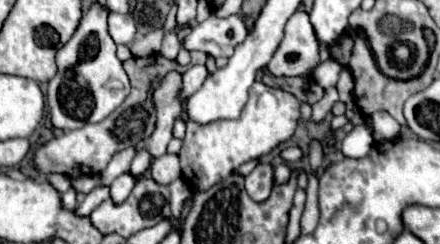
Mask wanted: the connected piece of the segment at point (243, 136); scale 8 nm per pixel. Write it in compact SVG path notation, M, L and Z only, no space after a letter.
M254 82L250 88L250 98L236 120L218 120L212 124L198 124L194 120L186 122L186 136L182 140L182 150L178 152L182 164L184 182L194 190L208 190L234 168L248 160L258 160L260 156L274 150L278 144L286 142L300 120L300 100L284 90L270 88L262 82Z

